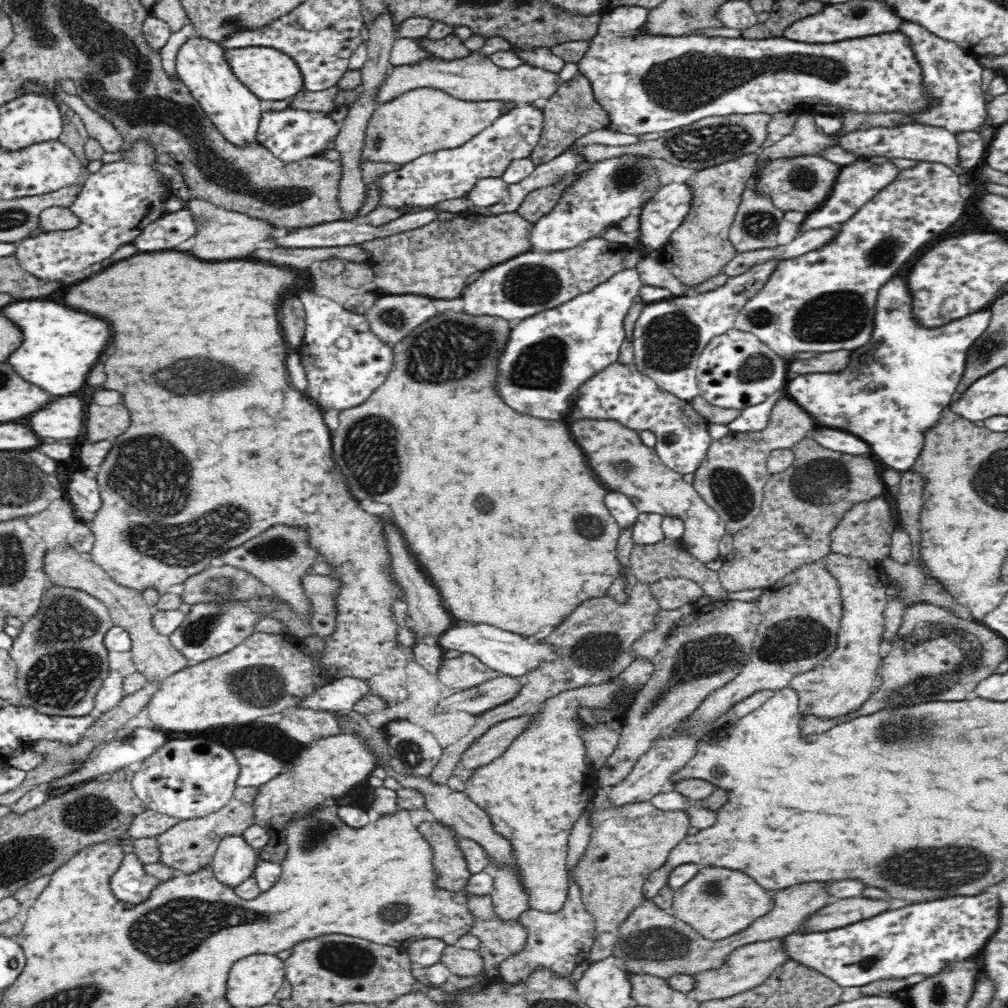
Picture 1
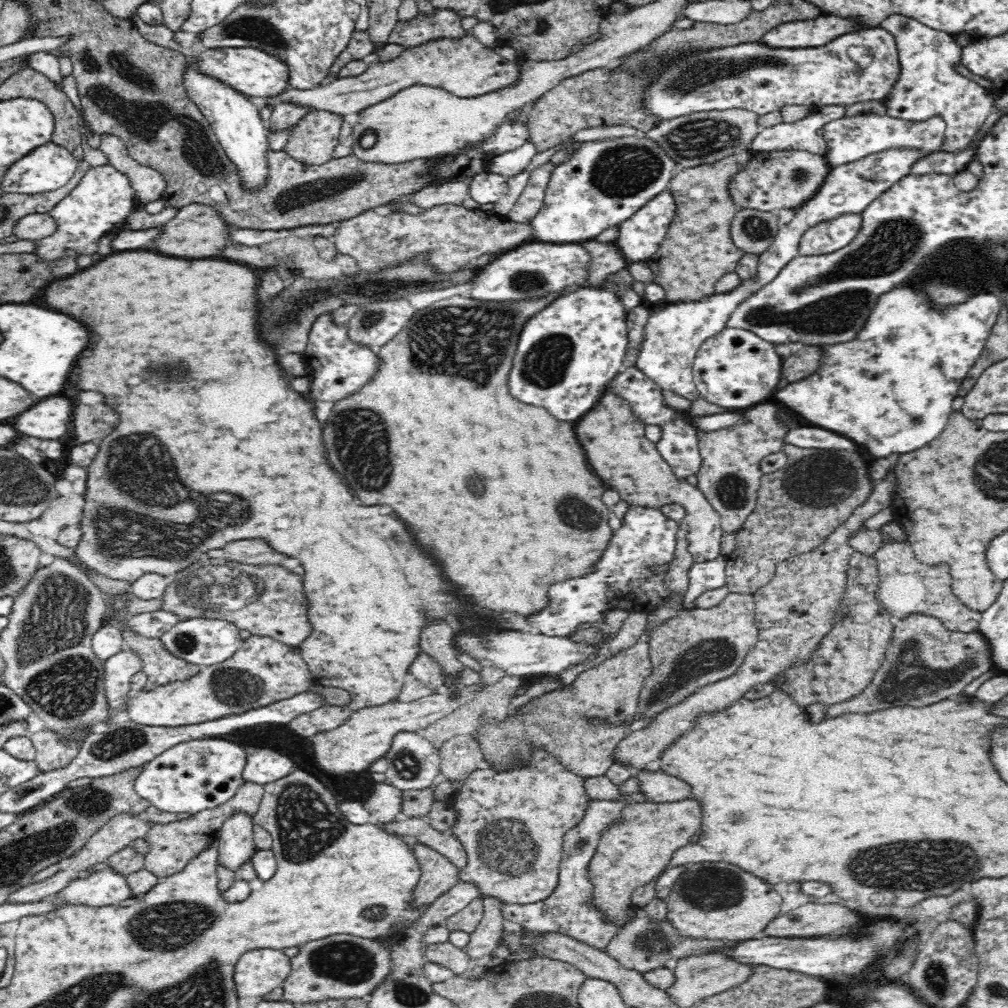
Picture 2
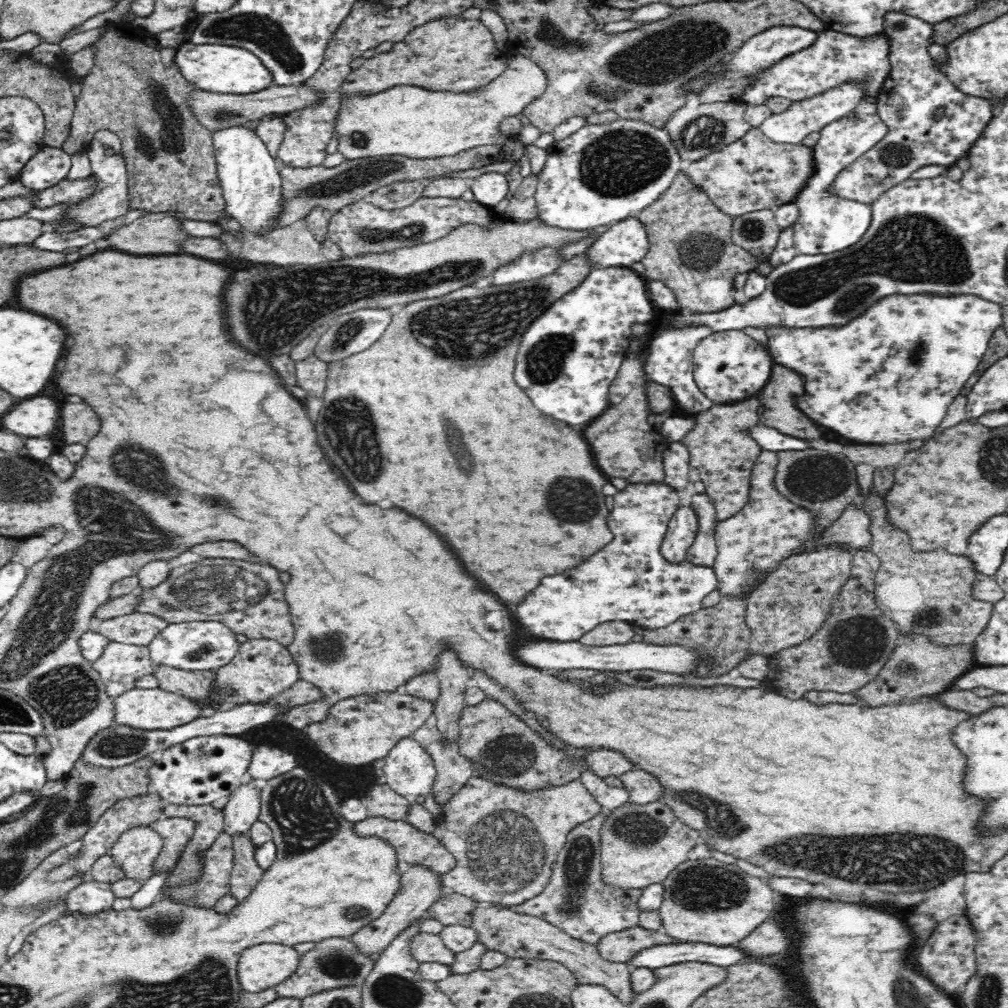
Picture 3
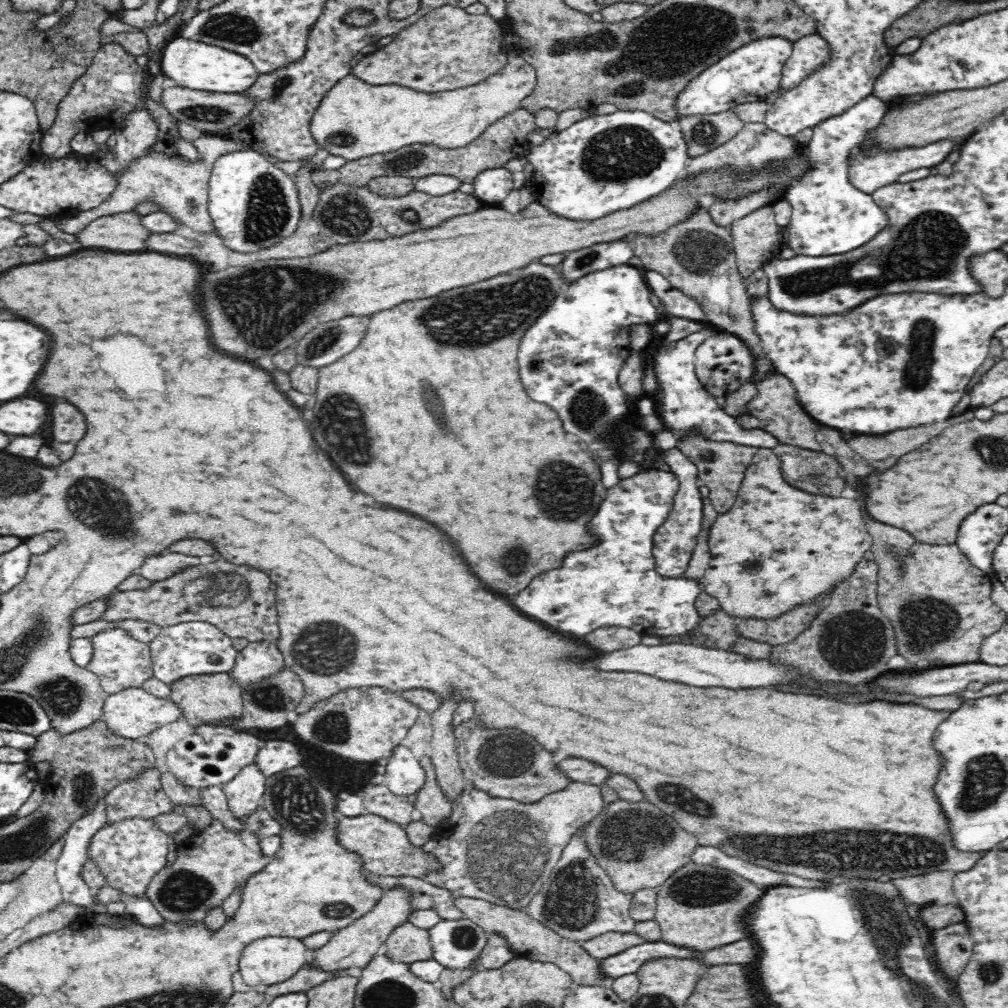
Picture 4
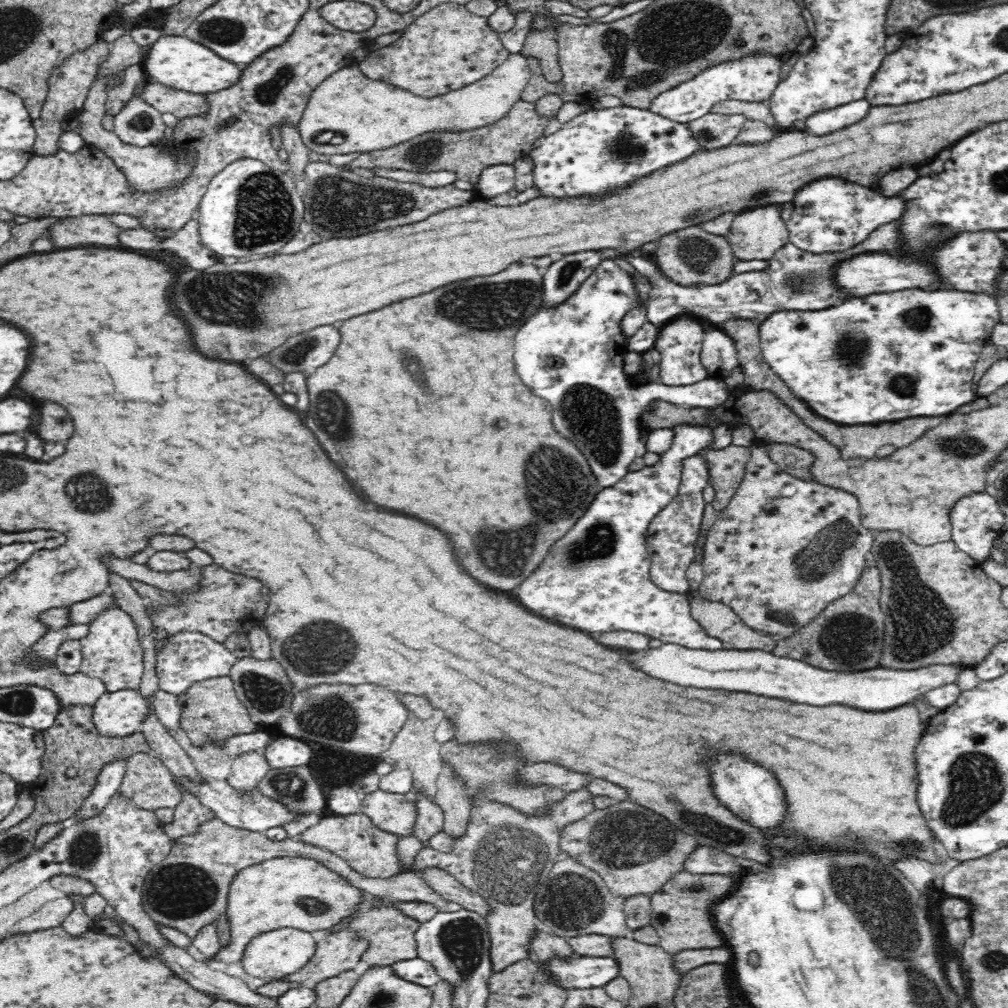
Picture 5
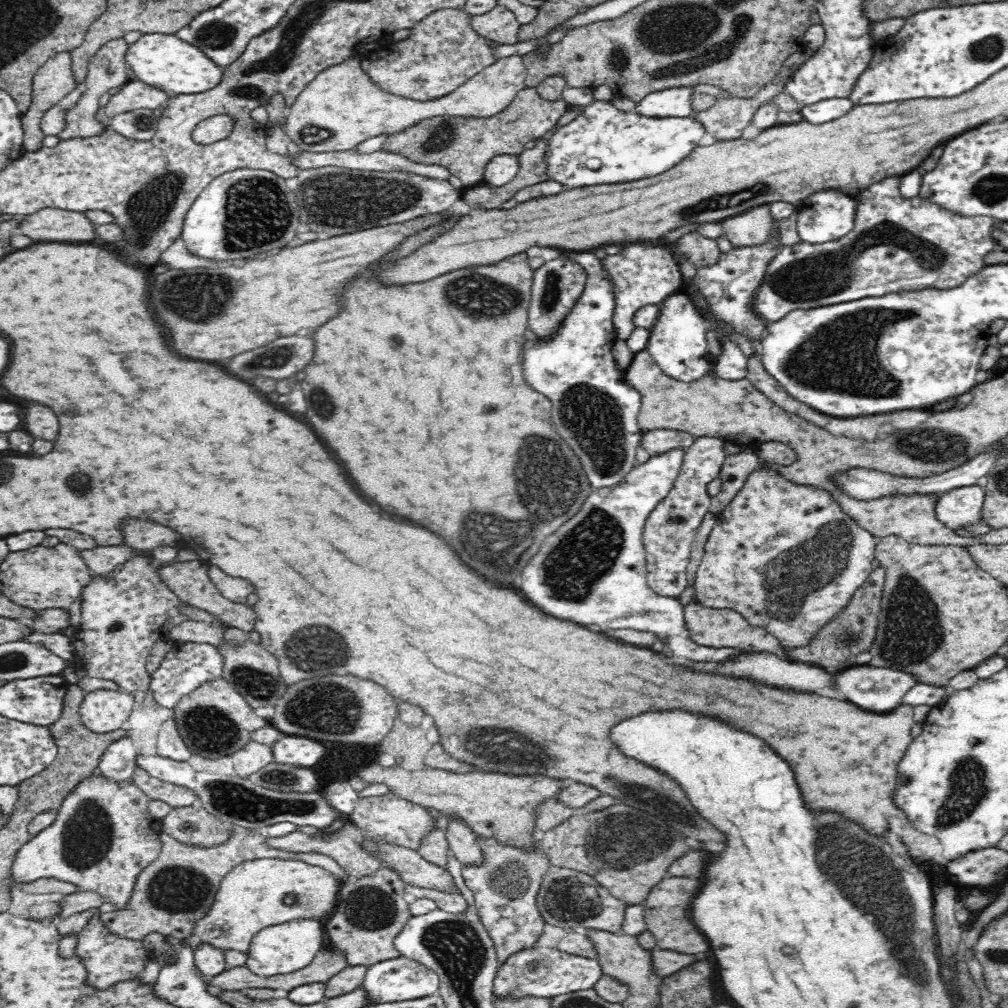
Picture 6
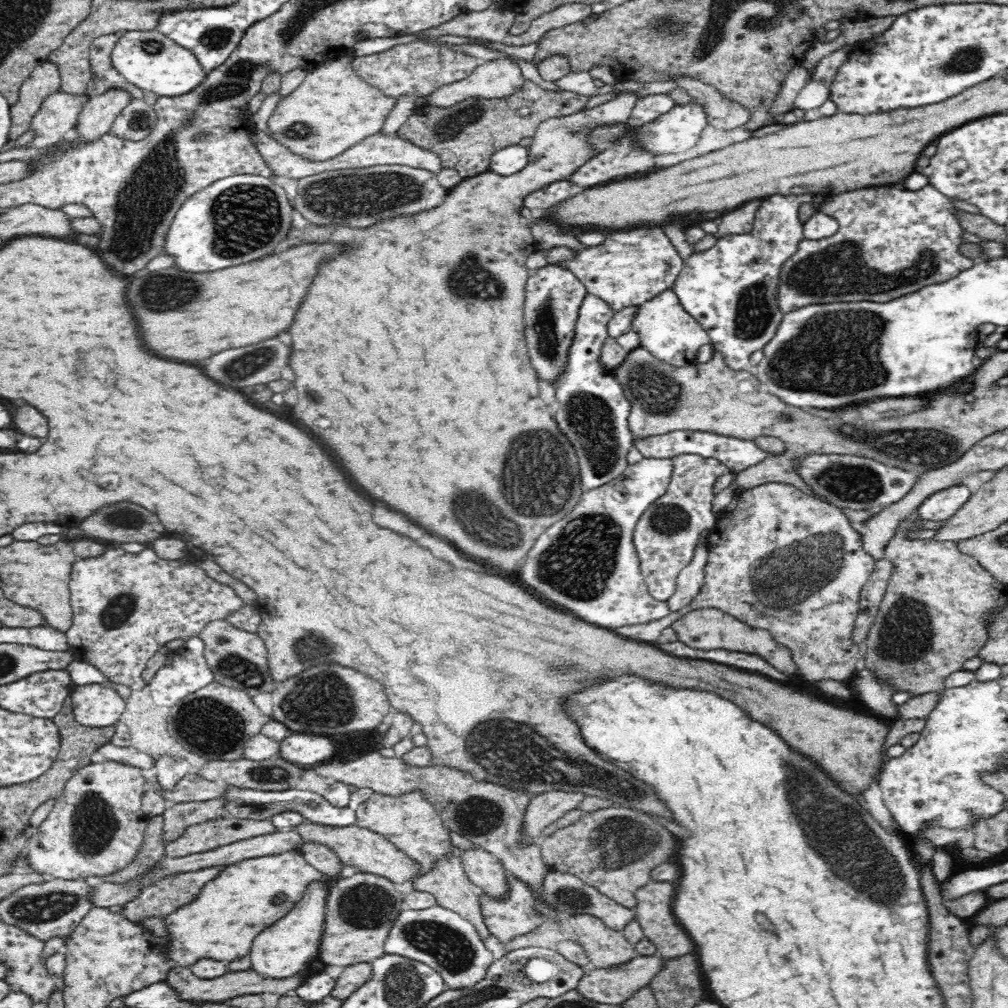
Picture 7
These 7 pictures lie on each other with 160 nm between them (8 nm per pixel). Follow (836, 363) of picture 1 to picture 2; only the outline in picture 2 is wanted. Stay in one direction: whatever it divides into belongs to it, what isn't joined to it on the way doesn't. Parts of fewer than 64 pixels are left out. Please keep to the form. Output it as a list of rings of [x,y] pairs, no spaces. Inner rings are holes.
[[[799,346],[782,361],[783,382],[794,383],[794,380],[806,379],[806,376],[814,374],[821,365],[822,357],[823,347]]]

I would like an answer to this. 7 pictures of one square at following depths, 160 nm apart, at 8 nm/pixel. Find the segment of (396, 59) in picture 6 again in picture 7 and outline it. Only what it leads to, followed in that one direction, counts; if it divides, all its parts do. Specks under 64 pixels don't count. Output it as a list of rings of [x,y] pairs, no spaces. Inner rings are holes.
[[[421,36],[415,40],[396,45],[384,52],[354,57],[354,70],[368,84],[381,90],[386,96],[398,99],[400,96],[416,95],[427,97],[441,86],[452,84],[470,76],[482,63],[479,58],[458,50],[457,44],[435,41],[434,36]]]

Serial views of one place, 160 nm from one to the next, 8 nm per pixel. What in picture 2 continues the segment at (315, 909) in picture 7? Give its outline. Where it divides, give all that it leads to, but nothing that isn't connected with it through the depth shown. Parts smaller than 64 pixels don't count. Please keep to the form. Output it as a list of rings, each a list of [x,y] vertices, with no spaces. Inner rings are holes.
[[[262,948],[245,952],[235,964],[233,979],[238,998],[255,998],[262,1000],[265,994],[270,994],[281,986],[290,974],[290,958],[282,950]]]

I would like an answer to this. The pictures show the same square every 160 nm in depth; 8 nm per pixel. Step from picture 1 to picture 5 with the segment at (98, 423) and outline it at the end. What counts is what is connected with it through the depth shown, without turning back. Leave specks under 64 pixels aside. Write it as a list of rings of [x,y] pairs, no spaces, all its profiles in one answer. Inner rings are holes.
[[[46,402],[40,408],[40,424],[38,424],[38,436],[52,442],[66,442],[74,434],[74,422],[70,420],[70,414],[54,402]]]

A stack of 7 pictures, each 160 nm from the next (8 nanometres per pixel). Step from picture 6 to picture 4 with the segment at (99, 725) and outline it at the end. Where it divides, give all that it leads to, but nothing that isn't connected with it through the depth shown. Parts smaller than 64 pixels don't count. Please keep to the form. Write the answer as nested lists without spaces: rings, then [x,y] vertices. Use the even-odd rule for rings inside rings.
[[[140,687],[127,688],[118,694],[109,695],[104,704],[103,721],[114,735],[140,741],[142,737],[150,735],[166,724],[171,724],[182,716],[182,709],[172,698],[156,697]]]

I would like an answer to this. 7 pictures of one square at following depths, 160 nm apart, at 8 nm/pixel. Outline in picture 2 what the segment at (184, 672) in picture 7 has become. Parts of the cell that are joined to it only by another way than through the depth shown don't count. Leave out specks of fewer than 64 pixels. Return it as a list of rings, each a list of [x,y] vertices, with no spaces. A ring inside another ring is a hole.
[[[208,618],[182,619],[160,639],[168,652],[201,668],[228,660],[242,646],[243,641],[240,629],[235,624],[222,619]]]

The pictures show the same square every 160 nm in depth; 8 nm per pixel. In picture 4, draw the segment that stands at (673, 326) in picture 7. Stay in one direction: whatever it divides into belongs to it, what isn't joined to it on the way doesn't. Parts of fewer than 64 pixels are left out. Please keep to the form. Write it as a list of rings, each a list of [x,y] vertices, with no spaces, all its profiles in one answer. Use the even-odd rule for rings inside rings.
[[[705,332],[692,333],[686,338],[667,344],[662,341],[660,347],[652,356],[654,372],[657,383],[663,392],[661,417],[665,422],[666,429],[677,430],[679,436],[686,436],[686,432],[697,430],[706,438],[718,442],[733,442],[746,446],[773,449],[781,442],[763,428],[744,428],[736,418],[726,414],[720,408],[720,402],[714,398],[698,380],[695,373],[695,350],[706,338]]]

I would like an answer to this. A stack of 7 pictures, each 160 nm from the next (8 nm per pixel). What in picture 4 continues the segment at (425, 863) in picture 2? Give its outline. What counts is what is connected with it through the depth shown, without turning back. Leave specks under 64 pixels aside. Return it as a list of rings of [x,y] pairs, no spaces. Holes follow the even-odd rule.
[[[396,886],[392,890],[384,891],[381,899],[370,912],[356,919],[350,926],[336,931],[326,946],[316,950],[313,966],[322,970],[334,970],[334,972],[344,971],[354,966],[365,967],[379,952],[383,951],[390,933],[398,925],[410,923],[409,916],[414,911],[411,905],[412,899],[413,894],[405,886]]]

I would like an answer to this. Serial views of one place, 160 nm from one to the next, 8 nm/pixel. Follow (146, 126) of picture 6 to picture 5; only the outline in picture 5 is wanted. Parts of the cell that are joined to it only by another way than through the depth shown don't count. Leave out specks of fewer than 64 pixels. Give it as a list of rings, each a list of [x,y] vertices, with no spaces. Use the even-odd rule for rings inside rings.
[[[143,68],[141,82],[134,86],[132,97],[119,113],[114,115],[114,131],[124,144],[144,148],[160,146],[164,140],[164,129],[167,126],[162,121],[162,113],[141,96],[145,86],[149,84],[149,76]]]

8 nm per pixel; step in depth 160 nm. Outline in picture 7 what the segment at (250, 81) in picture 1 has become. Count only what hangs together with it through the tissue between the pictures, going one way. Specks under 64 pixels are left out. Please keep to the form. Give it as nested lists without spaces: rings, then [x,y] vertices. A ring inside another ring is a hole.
[[[157,30],[125,32],[111,52],[111,59],[113,68],[128,82],[160,96],[182,96],[202,84],[208,74],[191,50]]]

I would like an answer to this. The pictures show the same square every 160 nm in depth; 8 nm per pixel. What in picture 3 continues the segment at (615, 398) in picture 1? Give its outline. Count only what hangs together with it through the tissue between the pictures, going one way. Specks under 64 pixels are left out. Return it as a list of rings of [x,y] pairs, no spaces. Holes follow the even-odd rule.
[[[681,441],[668,443],[662,455],[666,485],[678,492],[683,491],[688,486],[688,472],[692,465],[688,447]]]

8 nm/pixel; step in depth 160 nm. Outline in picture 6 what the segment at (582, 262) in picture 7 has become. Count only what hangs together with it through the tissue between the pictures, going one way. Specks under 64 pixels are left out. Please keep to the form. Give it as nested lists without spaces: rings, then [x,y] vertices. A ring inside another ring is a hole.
[[[644,242],[624,245],[624,250],[615,256],[602,260],[614,285],[616,308],[614,309],[614,329],[617,338],[627,341],[636,329],[634,316],[638,310],[648,305],[661,304],[663,300],[683,290],[684,281],[680,266],[669,248],[661,242]]]

